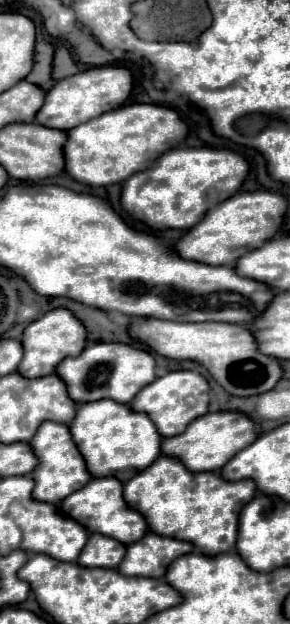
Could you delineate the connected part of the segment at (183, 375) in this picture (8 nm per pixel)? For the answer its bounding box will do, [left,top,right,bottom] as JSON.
[130,370,208,438]

